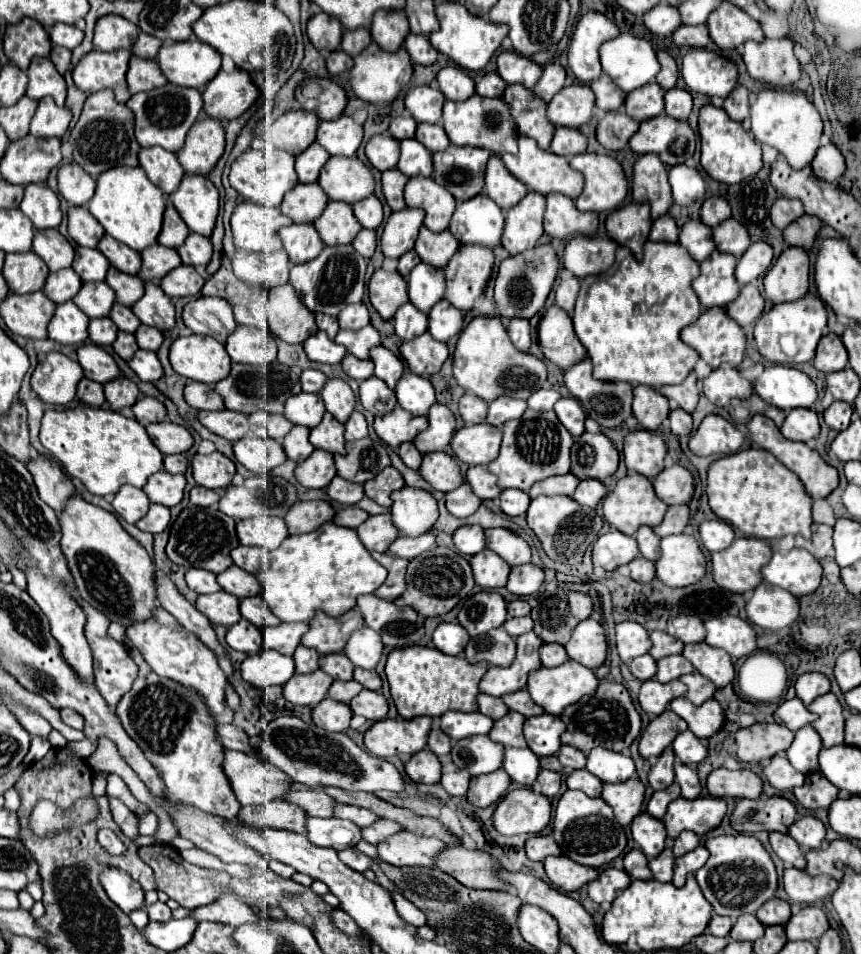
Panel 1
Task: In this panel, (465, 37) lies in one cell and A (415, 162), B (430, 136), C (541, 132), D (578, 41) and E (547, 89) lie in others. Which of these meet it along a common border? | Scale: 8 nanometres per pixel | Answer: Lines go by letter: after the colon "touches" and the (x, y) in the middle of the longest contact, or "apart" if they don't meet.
A: apart
B: apart
C: apart
D: apart
E: apart

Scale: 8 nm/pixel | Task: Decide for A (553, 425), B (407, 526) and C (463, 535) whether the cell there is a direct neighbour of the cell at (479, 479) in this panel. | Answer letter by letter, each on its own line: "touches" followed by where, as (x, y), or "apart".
A: touches (495, 476)
B: apart
C: apart

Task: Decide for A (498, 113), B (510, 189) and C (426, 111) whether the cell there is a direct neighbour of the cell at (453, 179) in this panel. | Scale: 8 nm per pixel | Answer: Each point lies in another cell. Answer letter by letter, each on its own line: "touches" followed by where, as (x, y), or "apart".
A: touches (473, 146)
B: touches (484, 172)
C: apart

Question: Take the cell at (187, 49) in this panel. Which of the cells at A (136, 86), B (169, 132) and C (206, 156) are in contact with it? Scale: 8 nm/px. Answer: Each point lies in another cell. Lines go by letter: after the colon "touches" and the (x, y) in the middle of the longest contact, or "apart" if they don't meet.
A: touches (161, 71)
B: touches (184, 86)
C: apart

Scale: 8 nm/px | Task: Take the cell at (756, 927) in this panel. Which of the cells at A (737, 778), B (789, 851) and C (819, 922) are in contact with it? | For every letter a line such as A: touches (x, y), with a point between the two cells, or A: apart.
A: apart
B: apart
C: apart

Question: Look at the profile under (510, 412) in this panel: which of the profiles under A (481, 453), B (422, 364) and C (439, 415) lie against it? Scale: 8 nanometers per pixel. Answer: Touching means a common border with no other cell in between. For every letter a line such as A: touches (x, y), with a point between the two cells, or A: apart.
A: touches (492, 424)
B: apart
C: apart

